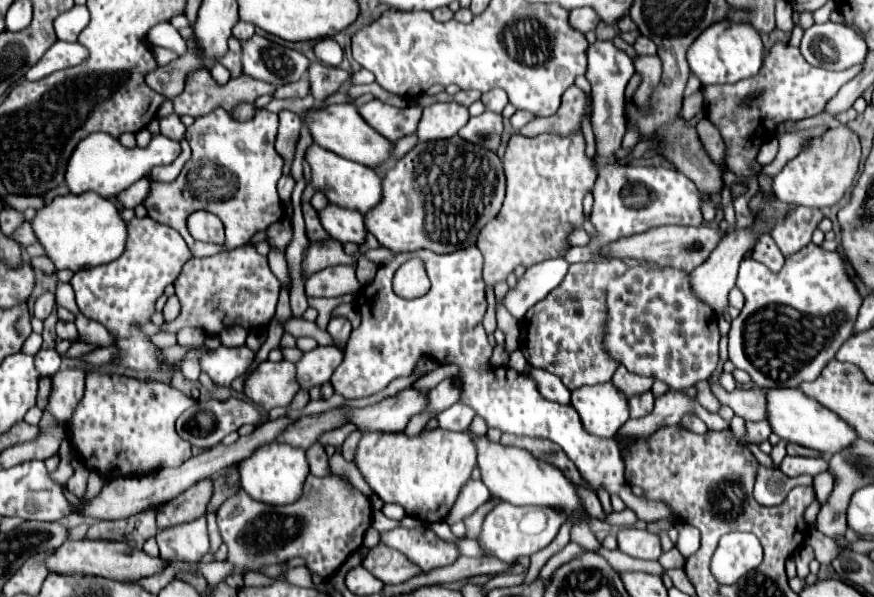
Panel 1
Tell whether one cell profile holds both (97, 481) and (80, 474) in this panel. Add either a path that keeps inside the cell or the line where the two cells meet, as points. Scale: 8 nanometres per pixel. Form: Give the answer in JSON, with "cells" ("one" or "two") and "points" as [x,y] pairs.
{"cells":"two","points":[[80,499],[85,495],[85,492],[87,491],[87,480],[89,479],[89,472]]}

